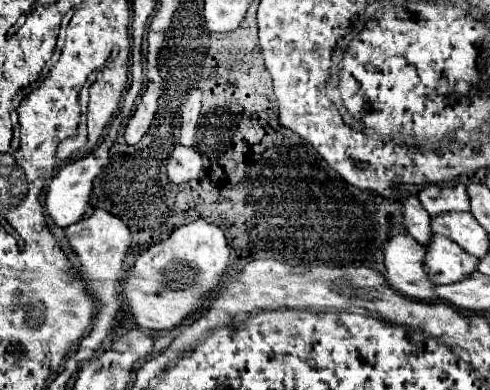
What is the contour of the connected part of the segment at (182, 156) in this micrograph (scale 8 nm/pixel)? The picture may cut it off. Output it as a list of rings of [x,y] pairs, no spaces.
[[[178,145],[172,151],[166,169],[168,169],[168,179],[172,183],[184,183],[184,181],[194,179],[194,177],[200,175],[200,171],[202,171],[202,157],[192,147]]]

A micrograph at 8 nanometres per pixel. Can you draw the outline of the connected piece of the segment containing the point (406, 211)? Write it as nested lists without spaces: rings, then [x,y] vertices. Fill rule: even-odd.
[[[408,195],[402,203],[402,225],[406,227],[408,235],[412,235],[422,245],[426,245],[432,237],[430,215],[424,211],[416,195]]]

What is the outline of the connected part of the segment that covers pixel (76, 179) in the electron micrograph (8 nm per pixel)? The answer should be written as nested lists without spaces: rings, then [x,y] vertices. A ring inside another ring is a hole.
[[[110,131],[106,135],[106,139],[100,143],[100,147],[96,147],[92,153],[88,153],[86,157],[82,157],[78,161],[72,161],[72,163],[64,165],[56,173],[52,183],[48,185],[48,193],[46,193],[46,201],[44,203],[46,203],[48,215],[54,219],[54,223],[58,227],[68,227],[68,225],[80,221],[82,215],[86,213],[88,201],[90,201],[90,193],[92,193],[92,181],[102,171],[102,167],[108,163],[108,151],[110,151],[112,143],[114,143],[114,131]]]

